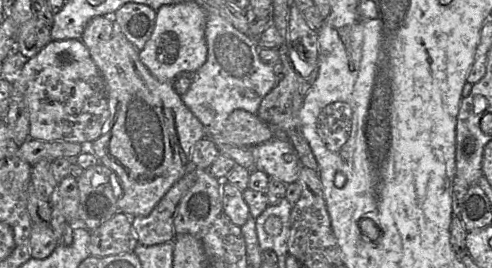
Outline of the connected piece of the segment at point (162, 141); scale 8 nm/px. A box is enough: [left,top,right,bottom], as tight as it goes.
[80,16,207,219]

